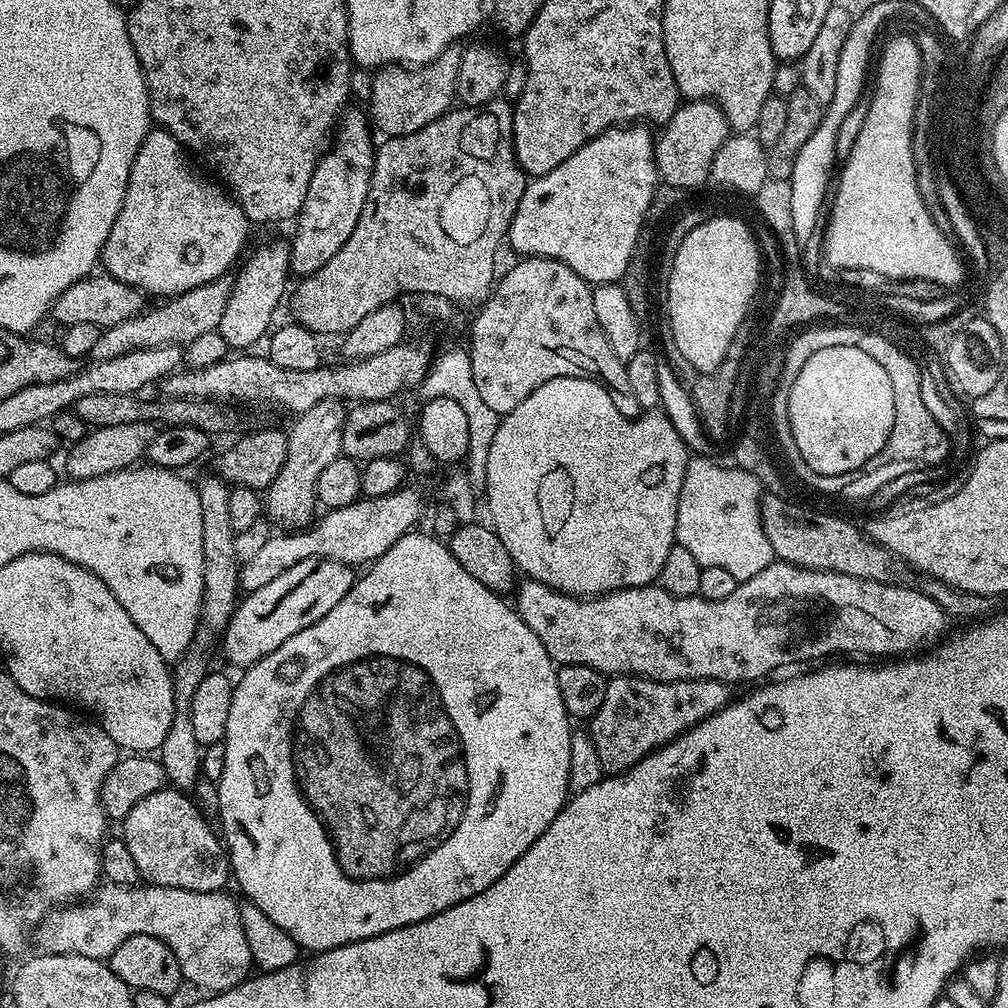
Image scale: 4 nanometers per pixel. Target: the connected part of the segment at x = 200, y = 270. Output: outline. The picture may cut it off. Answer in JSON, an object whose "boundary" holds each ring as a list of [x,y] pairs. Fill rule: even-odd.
{"boundary":[[[156,126],[149,130],[146,138],[142,138],[142,146],[138,146],[122,210],[118,210],[118,218],[114,218],[114,226],[104,243],[102,264],[108,267],[105,268],[107,275],[139,288],[149,297],[179,296],[186,290],[194,290],[194,286],[225,275],[248,240],[247,214],[219,183],[211,184],[206,177],[199,176],[191,162],[189,153],[166,129]]]}

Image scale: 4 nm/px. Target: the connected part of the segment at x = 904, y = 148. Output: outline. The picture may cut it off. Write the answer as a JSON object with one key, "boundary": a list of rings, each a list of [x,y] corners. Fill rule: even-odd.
{"boundary":[[[893,35],[890,40],[880,56],[880,69],[876,68],[874,72],[876,88],[871,89],[872,101],[866,114],[866,122],[862,122],[862,131],[854,142],[854,150],[850,150],[850,158],[843,161],[841,168],[844,169],[838,172],[840,185],[822,252],[827,263],[828,260],[832,263],[833,269],[858,268],[896,280],[933,280],[941,286],[956,284],[960,279],[965,279],[965,265],[960,256],[952,260],[957,249],[953,241],[951,240],[951,244],[944,237],[943,230],[932,221],[932,216],[928,213],[929,205],[916,185],[911,136],[914,100],[917,97],[918,65],[914,61],[916,51],[913,50],[911,42],[901,40],[898,35]]]}

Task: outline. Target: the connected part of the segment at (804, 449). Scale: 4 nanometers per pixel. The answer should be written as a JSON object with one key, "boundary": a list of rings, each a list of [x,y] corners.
{"boundary":[[[830,346],[814,354],[798,373],[789,394],[790,430],[793,431],[802,460],[820,475],[846,474],[856,471],[886,446],[894,426],[894,394],[886,370],[854,346]]]}

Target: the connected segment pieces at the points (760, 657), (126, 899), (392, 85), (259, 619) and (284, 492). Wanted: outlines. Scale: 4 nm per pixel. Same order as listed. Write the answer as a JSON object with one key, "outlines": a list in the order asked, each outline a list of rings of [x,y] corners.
{"outlines":[[[[774,562],[770,566],[766,566],[766,570],[758,570],[758,574],[754,574],[754,578],[750,578],[749,580],[739,581],[736,585],[736,589],[734,590],[734,594],[730,594],[730,598],[722,598],[721,600],[708,600],[705,596],[675,596],[674,594],[670,594],[665,590],[665,588],[657,586],[655,583],[643,584],[640,588],[620,588],[617,592],[603,592],[601,596],[589,596],[587,598],[581,598],[578,596],[571,596],[570,594],[566,594],[565,592],[559,592],[558,590],[551,588],[549,584],[543,584],[542,582],[538,582],[537,580],[531,578],[524,578],[519,581],[518,587],[515,589],[514,597],[516,596],[516,600],[514,599],[514,607],[516,612],[522,618],[522,622],[526,622],[526,626],[530,626],[530,630],[534,630],[534,634],[538,634],[538,642],[542,642],[542,646],[546,646],[546,654],[550,654],[550,658],[552,659],[553,664],[559,666],[561,664],[577,664],[578,666],[590,666],[594,670],[598,670],[599,672],[603,672],[605,677],[611,678],[614,676],[645,676],[647,680],[720,680],[723,684],[727,684],[729,686],[735,686],[735,684],[748,684],[751,685],[753,682],[763,681],[765,678],[771,677],[773,674],[771,672],[776,672],[779,668],[784,668],[787,664],[800,664],[803,660],[816,660],[812,662],[820,662],[825,658],[832,658],[835,652],[861,652],[861,657],[864,658],[904,658],[909,654],[920,654],[925,650],[931,649],[933,646],[940,643],[942,637],[949,631],[948,623],[950,623],[950,617],[947,613],[944,612],[942,606],[938,604],[936,601],[932,601],[930,597],[927,596],[926,593],[922,592],[919,587],[914,586],[914,588],[904,588],[908,586],[901,586],[896,582],[887,582],[884,583],[882,581],[872,581],[872,580],[863,580],[862,578],[858,578],[857,576],[851,576],[850,574],[838,574],[837,572],[823,572],[822,570],[818,570],[817,568],[799,568],[798,566],[794,566],[793,564],[786,564],[783,562]]],[[[108,882],[97,887],[87,898],[69,903],[59,909],[61,912],[52,912],[45,918],[44,925],[40,928],[41,934],[44,935],[43,951],[78,954],[82,958],[107,961],[108,957],[114,954],[114,950],[118,950],[118,946],[126,942],[126,938],[146,934],[150,938],[158,938],[166,942],[166,946],[174,950],[178,958],[180,975],[187,983],[189,980],[194,987],[201,988],[201,993],[204,994],[225,992],[248,979],[254,968],[250,942],[246,942],[246,930],[242,930],[240,904],[234,897],[227,896],[228,894],[224,890],[195,892],[181,888],[167,888],[157,884],[129,886]]],[[[453,46],[442,50],[442,54],[428,64],[379,69],[373,75],[372,89],[366,101],[366,112],[375,131],[385,132],[383,135],[388,138],[414,134],[449,111],[456,100],[460,54],[461,49]]],[[[315,556],[298,562],[298,566],[290,566],[286,574],[278,574],[278,578],[262,586],[262,590],[247,593],[237,603],[227,630],[222,633],[222,648],[224,644],[229,662],[241,666],[256,664],[266,658],[266,654],[278,650],[286,638],[294,638],[298,630],[314,626],[314,622],[330,614],[330,610],[346,598],[354,583],[352,572],[353,565]]],[[[323,400],[310,410],[299,413],[287,429],[288,453],[282,470],[278,470],[278,478],[266,489],[266,516],[276,524],[281,524],[284,530],[300,530],[313,523],[317,515],[318,501],[316,487],[318,474],[330,466],[342,453],[342,430],[346,408],[341,401]]]]}

